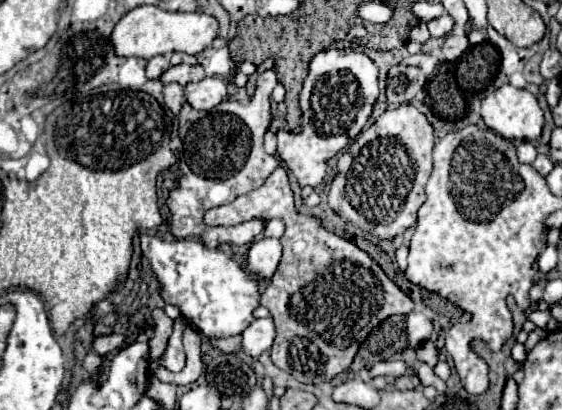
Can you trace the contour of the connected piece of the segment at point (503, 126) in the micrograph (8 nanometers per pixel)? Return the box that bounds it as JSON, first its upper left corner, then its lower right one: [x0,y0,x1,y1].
[481,85,545,141]

